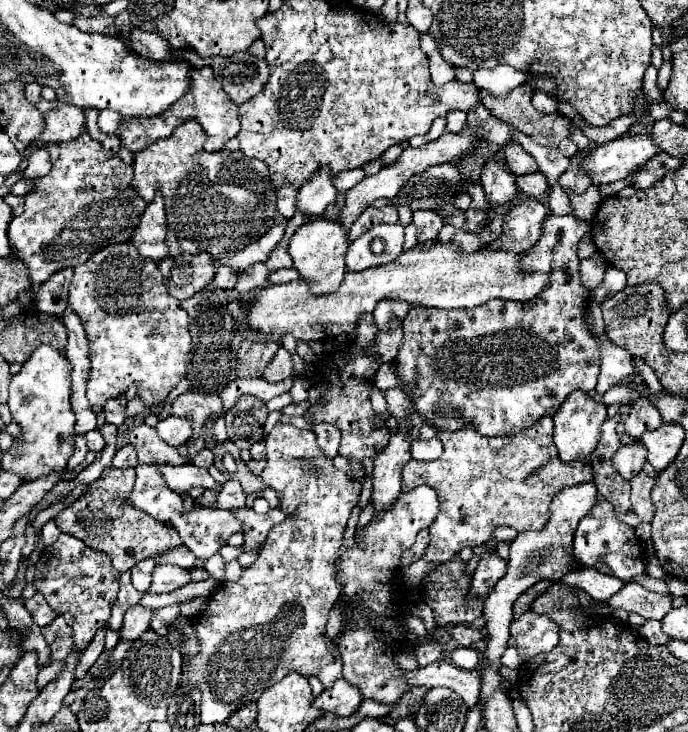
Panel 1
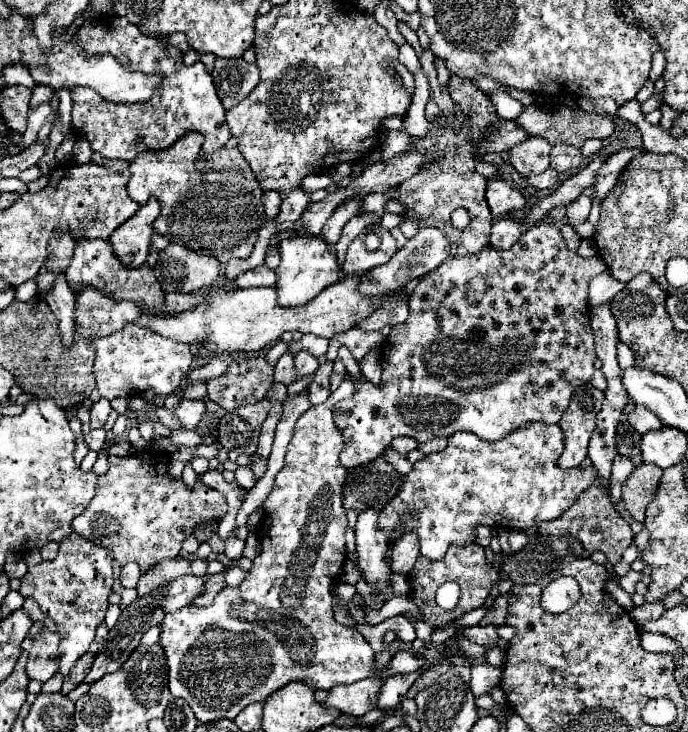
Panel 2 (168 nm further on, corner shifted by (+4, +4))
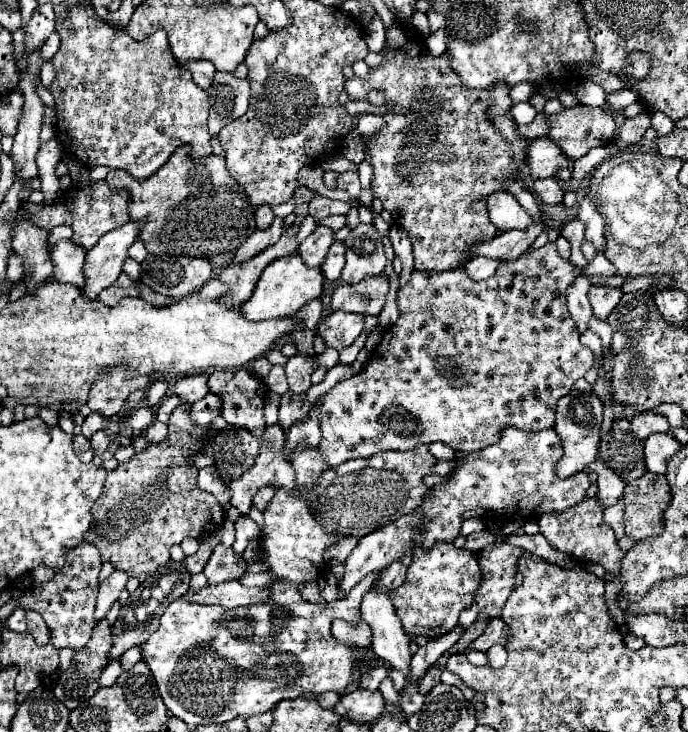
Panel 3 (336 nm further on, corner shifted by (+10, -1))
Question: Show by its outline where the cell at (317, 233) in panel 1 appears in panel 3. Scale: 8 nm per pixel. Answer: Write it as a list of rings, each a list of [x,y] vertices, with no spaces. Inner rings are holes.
[[[289,255],[273,261],[261,273],[255,291],[247,303],[239,307],[245,319],[249,321],[267,321],[267,319],[281,319],[281,317],[295,317],[295,313],[309,301],[321,297],[323,291],[323,273],[319,269],[307,267],[301,257]]]

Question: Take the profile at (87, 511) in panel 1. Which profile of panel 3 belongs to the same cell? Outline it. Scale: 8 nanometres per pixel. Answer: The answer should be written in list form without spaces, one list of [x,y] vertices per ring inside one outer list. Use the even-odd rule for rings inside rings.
[[[181,403],[179,407],[175,407],[167,423],[169,441],[157,445],[149,443],[145,451],[133,455],[125,465],[119,465],[115,471],[109,471],[103,493],[93,505],[95,547],[101,553],[101,561],[109,561],[113,569],[125,571],[127,575],[137,577],[139,581],[143,581],[159,565],[165,565],[165,561],[169,561],[169,549],[181,543],[185,537],[201,539],[205,535],[213,535],[221,527],[221,505],[211,493],[197,487],[199,469],[193,465],[193,457],[203,453],[205,445],[213,439],[217,429],[213,429],[211,425],[195,425],[189,413],[189,403]]]

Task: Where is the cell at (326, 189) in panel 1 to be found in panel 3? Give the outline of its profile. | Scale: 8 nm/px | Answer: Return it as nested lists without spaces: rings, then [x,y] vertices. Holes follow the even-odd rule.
[[[275,219],[273,225],[265,231],[255,231],[237,251],[235,251],[235,257],[233,257],[233,263],[245,263],[249,261],[251,257],[255,257],[257,253],[265,251],[267,247],[271,247],[273,243],[277,243],[277,239],[281,237],[283,233],[283,219]]]

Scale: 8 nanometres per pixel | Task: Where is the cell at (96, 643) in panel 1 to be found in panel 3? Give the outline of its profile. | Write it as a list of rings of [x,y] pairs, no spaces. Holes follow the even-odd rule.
[[[103,619],[103,621],[99,621],[99,623],[93,627],[93,633],[91,633],[91,639],[87,641],[87,645],[85,645],[81,651],[77,651],[77,653],[73,655],[73,661],[71,661],[69,669],[63,671],[63,673],[59,673],[59,681],[57,681],[55,689],[53,689],[53,693],[55,693],[55,697],[57,697],[67,709],[71,709],[71,711],[77,709],[83,701],[87,701],[89,697],[93,697],[93,695],[97,693],[101,671],[103,671],[103,669],[107,667],[107,663],[109,663],[109,649],[111,649],[111,645],[113,645],[111,625]]]

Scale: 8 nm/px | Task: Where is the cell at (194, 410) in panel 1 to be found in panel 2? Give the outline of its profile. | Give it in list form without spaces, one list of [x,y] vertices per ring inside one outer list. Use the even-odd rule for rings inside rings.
[[[193,382],[183,390],[183,398],[189,398],[189,400],[203,400],[205,396],[207,396],[205,382]]]

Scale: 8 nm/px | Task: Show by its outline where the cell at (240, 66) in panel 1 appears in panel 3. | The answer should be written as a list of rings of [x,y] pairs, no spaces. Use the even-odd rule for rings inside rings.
[[[217,73],[213,87],[209,93],[209,133],[211,137],[217,137],[219,131],[243,117],[243,113],[249,107],[249,81],[237,79],[231,73]]]

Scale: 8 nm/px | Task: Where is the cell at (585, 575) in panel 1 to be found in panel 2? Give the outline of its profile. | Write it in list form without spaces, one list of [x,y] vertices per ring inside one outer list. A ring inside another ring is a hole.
[[[629,570],[623,578],[619,578],[619,584],[621,588],[627,592],[627,594],[633,594],[635,592],[635,584],[643,578],[643,572],[635,572],[635,570]]]

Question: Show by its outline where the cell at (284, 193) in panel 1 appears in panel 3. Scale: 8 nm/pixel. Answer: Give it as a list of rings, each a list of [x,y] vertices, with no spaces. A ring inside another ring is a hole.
[[[261,205],[261,207],[255,209],[255,225],[257,225],[257,229],[267,229],[273,223],[273,219],[275,219],[275,215],[273,215],[269,205]]]

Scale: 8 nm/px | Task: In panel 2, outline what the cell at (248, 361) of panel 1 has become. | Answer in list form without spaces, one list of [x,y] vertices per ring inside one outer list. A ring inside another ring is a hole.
[[[235,356],[227,372],[207,382],[207,396],[221,408],[231,410],[239,404],[261,400],[273,384],[273,366],[265,356]]]

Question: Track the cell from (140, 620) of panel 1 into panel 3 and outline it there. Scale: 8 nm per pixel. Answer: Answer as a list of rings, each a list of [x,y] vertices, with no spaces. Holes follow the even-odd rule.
[[[229,581],[225,585],[207,585],[199,593],[185,593],[185,601],[193,603],[209,603],[209,605],[223,605],[227,609],[239,605],[255,605],[267,603],[271,597],[271,589],[267,587],[245,587],[239,581]]]

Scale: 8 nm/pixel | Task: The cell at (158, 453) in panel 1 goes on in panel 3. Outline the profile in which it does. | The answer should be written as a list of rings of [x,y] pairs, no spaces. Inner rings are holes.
[[[207,467],[207,469],[201,469],[201,471],[199,471],[199,487],[201,487],[203,491],[213,493],[213,495],[217,497],[217,501],[219,501],[223,507],[229,505],[231,493],[229,493],[227,485],[219,479],[215,467]]]

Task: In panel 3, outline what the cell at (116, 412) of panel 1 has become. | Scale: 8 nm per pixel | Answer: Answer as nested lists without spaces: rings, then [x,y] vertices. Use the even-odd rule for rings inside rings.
[[[91,413],[89,417],[85,417],[85,421],[83,421],[83,435],[87,439],[91,439],[93,433],[97,433],[99,429],[103,429],[103,421],[105,419],[99,413]]]

